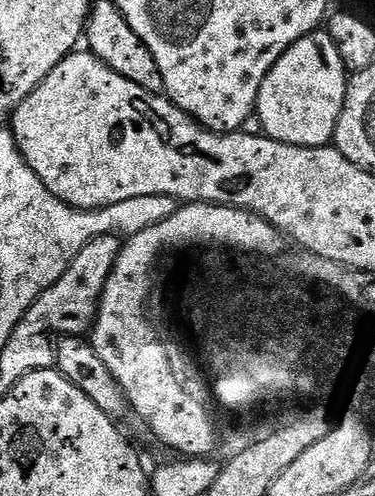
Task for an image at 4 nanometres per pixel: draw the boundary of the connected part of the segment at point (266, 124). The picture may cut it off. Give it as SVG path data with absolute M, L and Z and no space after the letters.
M317 29L304 35L282 53L282 57L270 69L270 73L262 81L262 89L258 93L255 118L260 121L260 130L269 139L277 139L280 143L289 143L295 147L323 147L333 142L338 125L338 117L344 108L344 98L348 95L349 72L344 70L344 62L338 53L338 45L334 45L327 30Z

